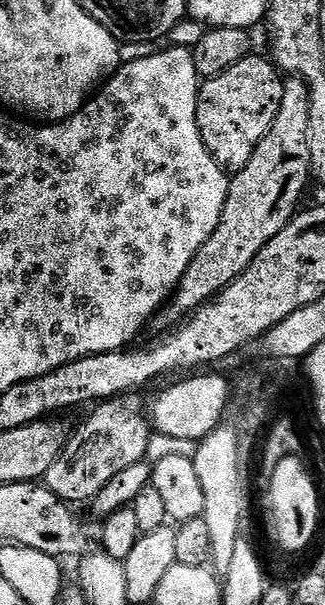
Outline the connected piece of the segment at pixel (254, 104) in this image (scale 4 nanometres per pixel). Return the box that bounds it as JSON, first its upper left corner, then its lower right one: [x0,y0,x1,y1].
[197,55,285,174]

